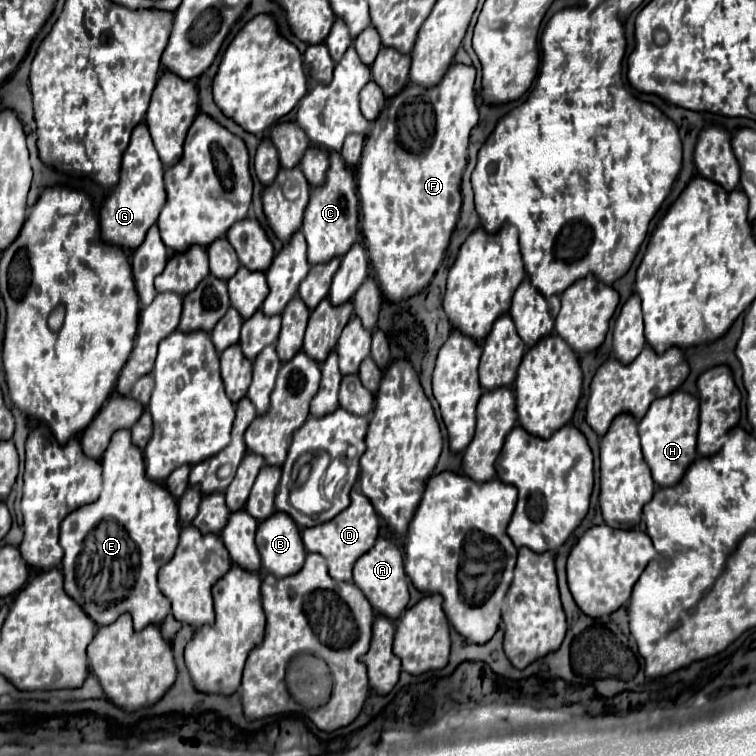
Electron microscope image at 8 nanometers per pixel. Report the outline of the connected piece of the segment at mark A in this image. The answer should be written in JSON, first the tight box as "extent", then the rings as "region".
{"extent":[353,537,409,619],"region":[[[379,537],[375,545],[357,559],[353,567],[353,583],[365,593],[373,609],[389,619],[397,619],[409,603],[409,589],[407,589],[407,575],[403,569],[403,555],[401,551],[387,539]]]}

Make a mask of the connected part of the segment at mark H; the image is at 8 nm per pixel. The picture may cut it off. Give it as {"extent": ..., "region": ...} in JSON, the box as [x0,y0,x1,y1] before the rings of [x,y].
{"extent":[639,391,699,487],"region":[[[673,391],[671,395],[665,395],[661,399],[655,399],[655,403],[651,403],[649,411],[639,421],[639,437],[641,437],[645,463],[649,465],[653,481],[657,485],[669,487],[679,483],[685,469],[697,457],[695,441],[697,441],[698,428],[699,401],[691,393]]]}

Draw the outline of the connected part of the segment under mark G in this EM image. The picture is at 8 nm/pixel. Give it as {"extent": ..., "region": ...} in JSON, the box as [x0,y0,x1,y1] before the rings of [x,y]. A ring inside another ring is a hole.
{"extent":[101,123,165,249],"region":[[[139,123],[131,133],[131,143],[123,155],[121,167],[121,181],[107,197],[105,205],[101,207],[101,239],[111,245],[119,245],[123,249],[137,249],[147,229],[157,221],[159,211],[165,203],[165,187],[163,187],[163,163],[153,147],[149,129],[145,123]]]}

